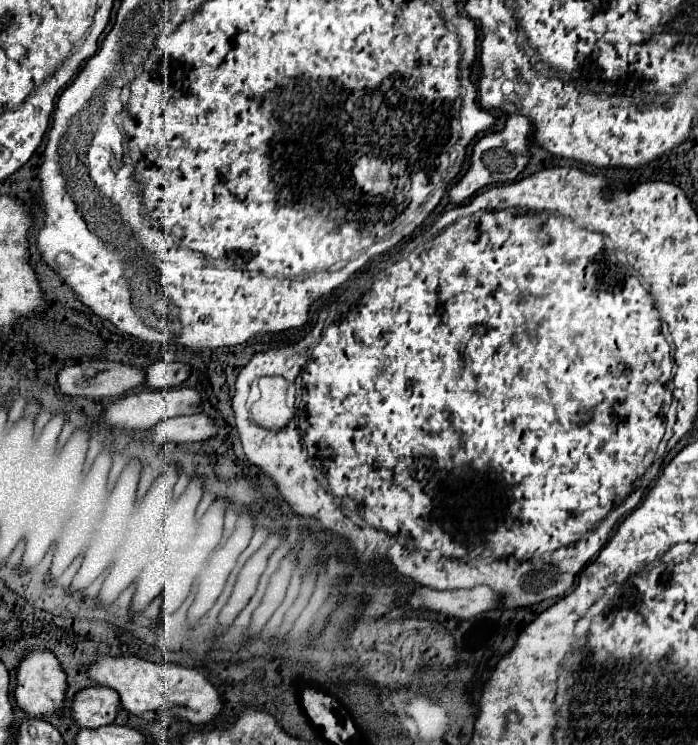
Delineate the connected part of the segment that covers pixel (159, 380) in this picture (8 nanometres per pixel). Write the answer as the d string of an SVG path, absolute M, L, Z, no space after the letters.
M155 362L147 368L147 384L155 388L175 388L183 384L191 374L191 368L183 362Z

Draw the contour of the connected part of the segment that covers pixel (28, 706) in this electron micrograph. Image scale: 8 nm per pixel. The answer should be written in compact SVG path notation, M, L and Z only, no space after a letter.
M37 650L31 652L19 666L17 672L17 688L15 688L15 698L17 704L33 718L43 718L51 714L61 714L63 702L65 702L65 692L67 692L67 676L61 670L59 662L55 656L51 656L49 650Z

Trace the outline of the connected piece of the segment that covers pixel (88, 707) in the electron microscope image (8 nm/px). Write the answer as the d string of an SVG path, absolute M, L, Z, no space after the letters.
M93 686L77 692L73 700L73 718L81 728L107 726L117 718L119 694L107 686Z

